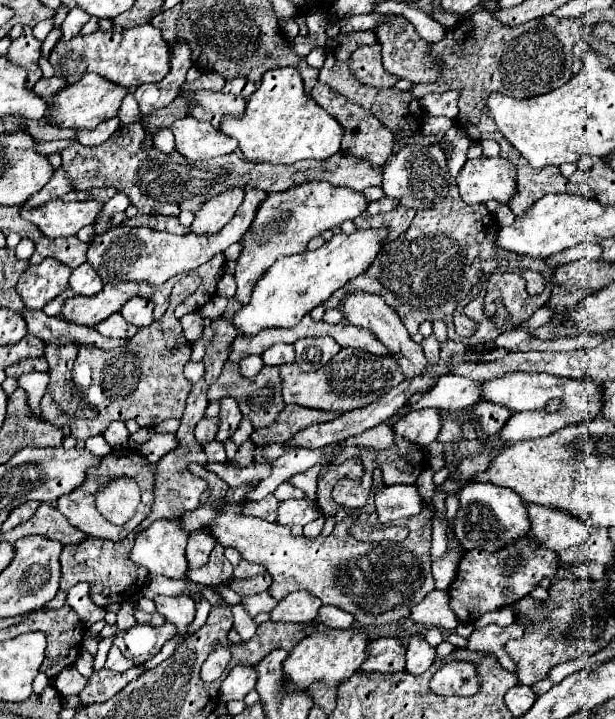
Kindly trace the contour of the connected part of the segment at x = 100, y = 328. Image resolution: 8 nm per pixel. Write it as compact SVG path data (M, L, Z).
M114 313L106 321L98 323L96 325L96 331L100 335L104 335L104 337L120 339L120 337L134 337L134 333L138 331L138 327L134 327L132 323L128 323L120 313Z

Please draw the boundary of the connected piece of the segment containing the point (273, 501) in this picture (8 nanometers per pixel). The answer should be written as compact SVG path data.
M270 493L266 495L262 501L246 501L242 505L242 511L246 515L254 515L254 517L262 517L262 519L268 519L268 521L274 521L276 519L276 509L278 509L278 499Z

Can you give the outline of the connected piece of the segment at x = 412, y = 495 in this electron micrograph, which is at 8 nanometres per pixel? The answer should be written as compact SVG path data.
M386 485L376 493L376 513L380 523L412 517L422 511L422 501L414 485Z

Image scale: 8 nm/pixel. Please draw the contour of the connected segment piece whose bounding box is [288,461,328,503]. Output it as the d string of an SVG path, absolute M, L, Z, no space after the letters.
M320 461L312 469L308 469L304 473L296 473L296 475L292 475L288 479L288 483L292 483L296 489L304 491L304 495L306 495L304 499L308 503L314 503L316 501L316 479L318 479L318 473L320 473L320 469L322 469L324 463L328 463L328 461Z

